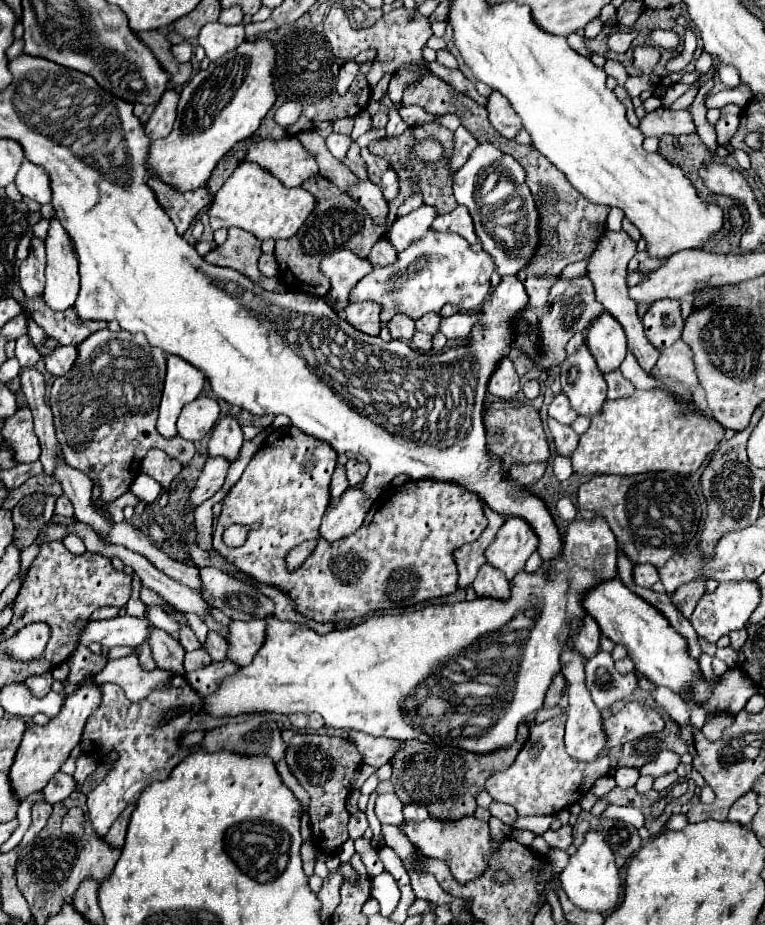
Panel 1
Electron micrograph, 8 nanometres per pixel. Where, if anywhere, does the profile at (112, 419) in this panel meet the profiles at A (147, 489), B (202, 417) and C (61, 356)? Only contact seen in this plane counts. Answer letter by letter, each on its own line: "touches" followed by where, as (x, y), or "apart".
A: touches (134, 480)
B: touches (185, 438)
C: touches (72, 364)

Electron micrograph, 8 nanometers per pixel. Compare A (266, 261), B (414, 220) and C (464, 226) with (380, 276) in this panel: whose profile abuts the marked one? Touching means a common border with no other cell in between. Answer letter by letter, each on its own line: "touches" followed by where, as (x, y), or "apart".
A: apart
B: touches (415, 241)
C: touches (456, 233)

